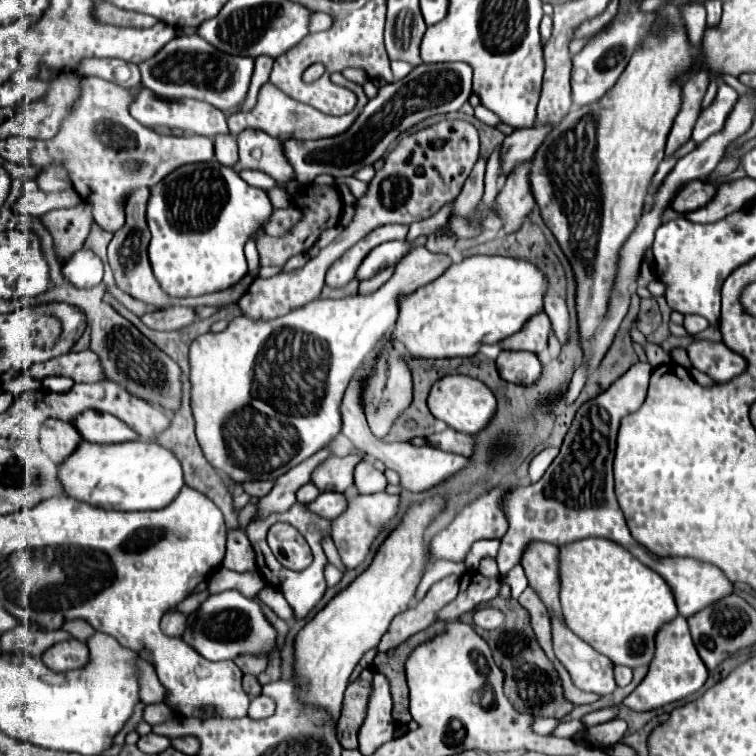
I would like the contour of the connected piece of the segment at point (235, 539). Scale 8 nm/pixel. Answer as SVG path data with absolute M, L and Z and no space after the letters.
M233 528L227 532L227 554L223 558L223 566L235 572L255 570L255 552L243 530Z

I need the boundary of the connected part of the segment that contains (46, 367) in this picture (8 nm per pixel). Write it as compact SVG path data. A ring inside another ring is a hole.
M91 350L83 352L69 352L59 358L47 360L31 370L35 378L45 378L45 376L67 376L75 382L101 382L105 380L103 368L99 364L99 358Z

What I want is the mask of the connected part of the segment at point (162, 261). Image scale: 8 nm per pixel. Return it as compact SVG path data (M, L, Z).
M217 162L185 164L151 188L147 224L151 230L149 260L153 274L169 296L203 296L227 290L247 274L243 246L271 216L265 190L249 186L239 174Z

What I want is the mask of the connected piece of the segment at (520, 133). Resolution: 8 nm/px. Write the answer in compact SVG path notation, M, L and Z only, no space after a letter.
M535 124L531 128L521 128L509 134L503 142L503 176L511 172L517 164L531 160L535 156L535 148L543 144L543 136L551 130L549 124Z

